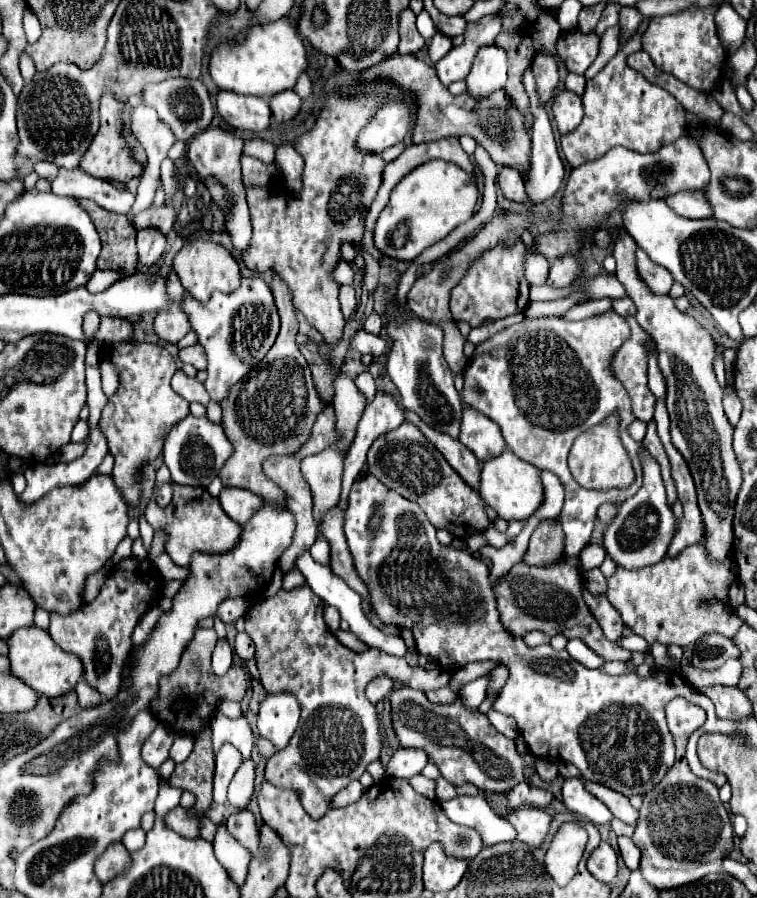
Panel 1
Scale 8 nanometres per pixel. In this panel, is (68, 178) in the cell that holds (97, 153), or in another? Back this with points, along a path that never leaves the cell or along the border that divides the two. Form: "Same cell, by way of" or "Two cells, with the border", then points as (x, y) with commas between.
Two cells, with the border (79, 166), (82, 169), (84, 169), (86, 173), (94, 175), (94, 177), (108, 180)

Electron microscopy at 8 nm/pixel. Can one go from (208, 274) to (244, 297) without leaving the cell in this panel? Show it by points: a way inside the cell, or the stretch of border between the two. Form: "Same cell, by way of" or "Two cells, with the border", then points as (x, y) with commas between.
Two cells, with the border (194, 298), (202, 303), (207, 303), (214, 291), (220, 291), (225, 294), (233, 293), (237, 288), (240, 288), (243, 278)

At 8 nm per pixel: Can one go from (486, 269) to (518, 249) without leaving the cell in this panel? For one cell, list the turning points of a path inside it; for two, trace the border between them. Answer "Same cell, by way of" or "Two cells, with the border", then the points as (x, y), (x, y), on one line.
Same cell, by way of (497, 269)

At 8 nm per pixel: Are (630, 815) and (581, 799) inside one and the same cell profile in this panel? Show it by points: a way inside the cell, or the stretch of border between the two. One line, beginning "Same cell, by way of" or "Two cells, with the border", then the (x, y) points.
Two cells, with the border (583, 780), (586, 789), (610, 809), (613, 818)

